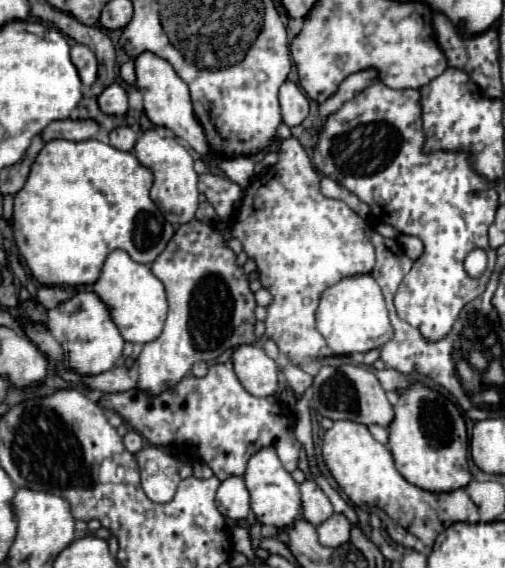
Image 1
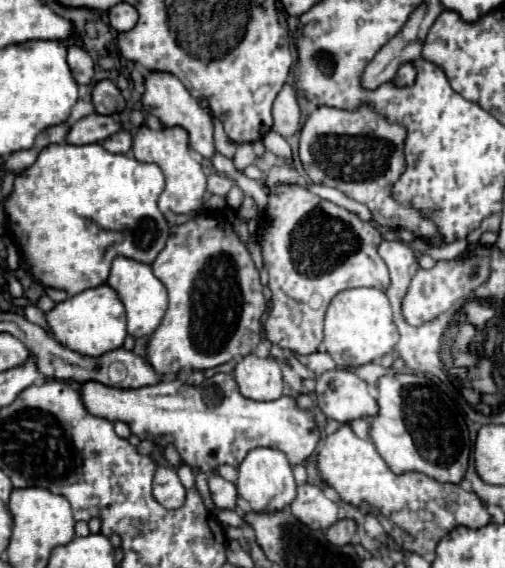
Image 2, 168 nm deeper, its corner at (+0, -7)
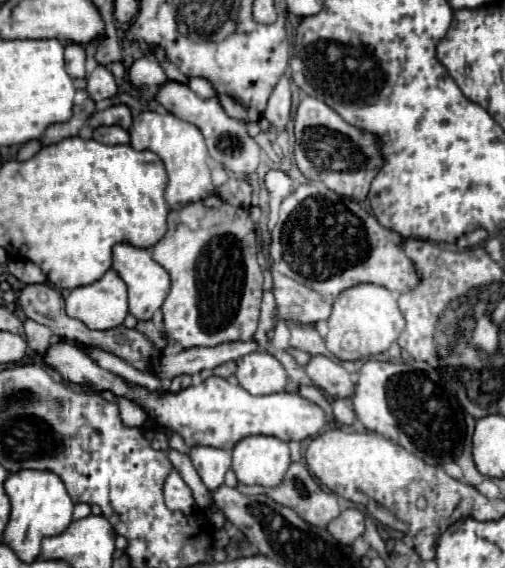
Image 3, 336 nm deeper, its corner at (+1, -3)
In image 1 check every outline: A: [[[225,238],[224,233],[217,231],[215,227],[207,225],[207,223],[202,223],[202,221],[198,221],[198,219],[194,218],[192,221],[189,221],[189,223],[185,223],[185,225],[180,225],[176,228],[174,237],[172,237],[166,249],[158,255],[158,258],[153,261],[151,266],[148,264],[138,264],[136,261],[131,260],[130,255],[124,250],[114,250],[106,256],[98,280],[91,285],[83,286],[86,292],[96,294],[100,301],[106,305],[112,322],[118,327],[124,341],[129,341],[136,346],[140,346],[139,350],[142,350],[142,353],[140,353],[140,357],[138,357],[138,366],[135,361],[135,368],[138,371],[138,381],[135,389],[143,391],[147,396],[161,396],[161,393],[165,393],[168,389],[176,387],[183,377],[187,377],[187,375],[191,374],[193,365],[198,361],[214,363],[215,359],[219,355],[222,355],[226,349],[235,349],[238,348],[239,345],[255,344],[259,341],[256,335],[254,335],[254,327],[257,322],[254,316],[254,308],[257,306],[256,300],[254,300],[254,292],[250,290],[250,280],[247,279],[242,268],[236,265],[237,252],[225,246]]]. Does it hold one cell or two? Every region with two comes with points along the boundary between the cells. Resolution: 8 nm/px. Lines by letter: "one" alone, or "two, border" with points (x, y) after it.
A: two, border (151, 266), (151, 272), (163, 285), (167, 310), (159, 335), (154, 340), (140, 346)

